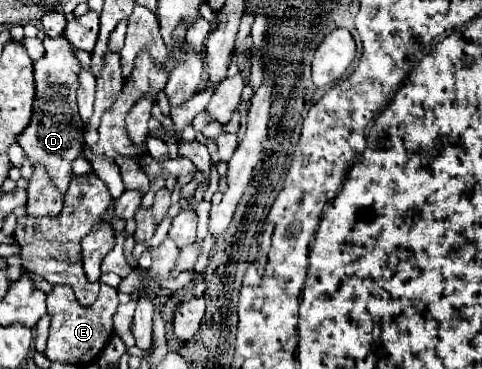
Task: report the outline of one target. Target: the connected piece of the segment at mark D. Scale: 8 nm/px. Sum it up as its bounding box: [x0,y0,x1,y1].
[17,36,83,194]

